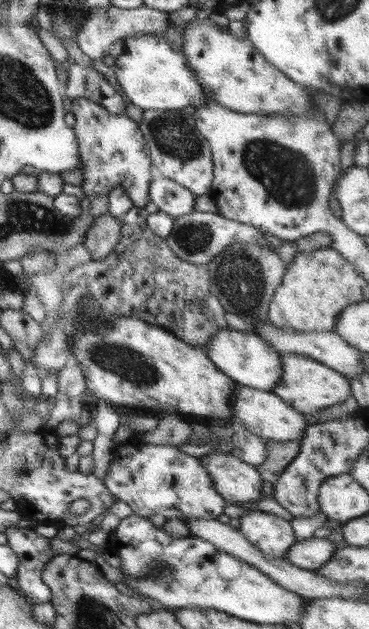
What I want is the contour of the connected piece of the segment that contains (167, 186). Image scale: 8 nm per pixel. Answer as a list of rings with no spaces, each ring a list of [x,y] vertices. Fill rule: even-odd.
[[[169,178],[152,180],[148,194],[149,201],[169,216],[183,217],[196,211],[195,194]]]

